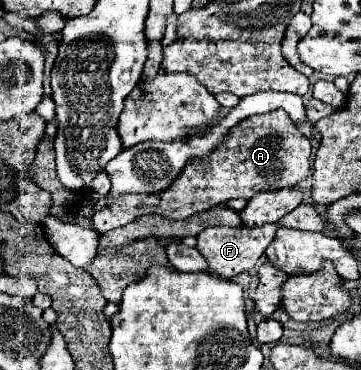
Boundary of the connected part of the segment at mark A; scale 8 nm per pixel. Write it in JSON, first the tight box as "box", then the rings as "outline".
{"box":[92,110,310,234],"outline":[[[284,110],[250,116],[230,128],[226,140],[206,158],[206,162],[184,168],[182,176],[178,176],[178,180],[166,192],[162,192],[162,196],[130,194],[114,198],[102,212],[92,216],[92,226],[104,234],[132,222],[142,214],[160,214],[170,220],[184,220],[232,198],[250,200],[258,192],[292,188],[310,178],[310,154],[310,140],[298,130],[294,120]]]}

